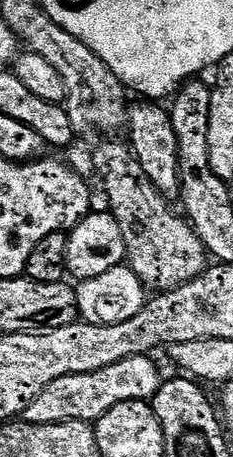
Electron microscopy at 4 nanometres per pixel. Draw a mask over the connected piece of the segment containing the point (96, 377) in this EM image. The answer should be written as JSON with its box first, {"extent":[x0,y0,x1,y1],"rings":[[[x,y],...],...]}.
{"extent":[23,357,162,424],"rings":[[[130,357],[120,364],[112,364],[111,367],[101,368],[100,371],[90,373],[77,373],[70,377],[61,377],[53,380],[37,396],[37,399],[27,404],[23,413],[23,420],[30,424],[50,424],[52,422],[62,421],[84,421],[92,423],[101,418],[112,407],[118,406],[126,401],[148,401],[157,393],[162,382],[162,376],[157,367],[151,363],[151,358],[145,357]]]}

